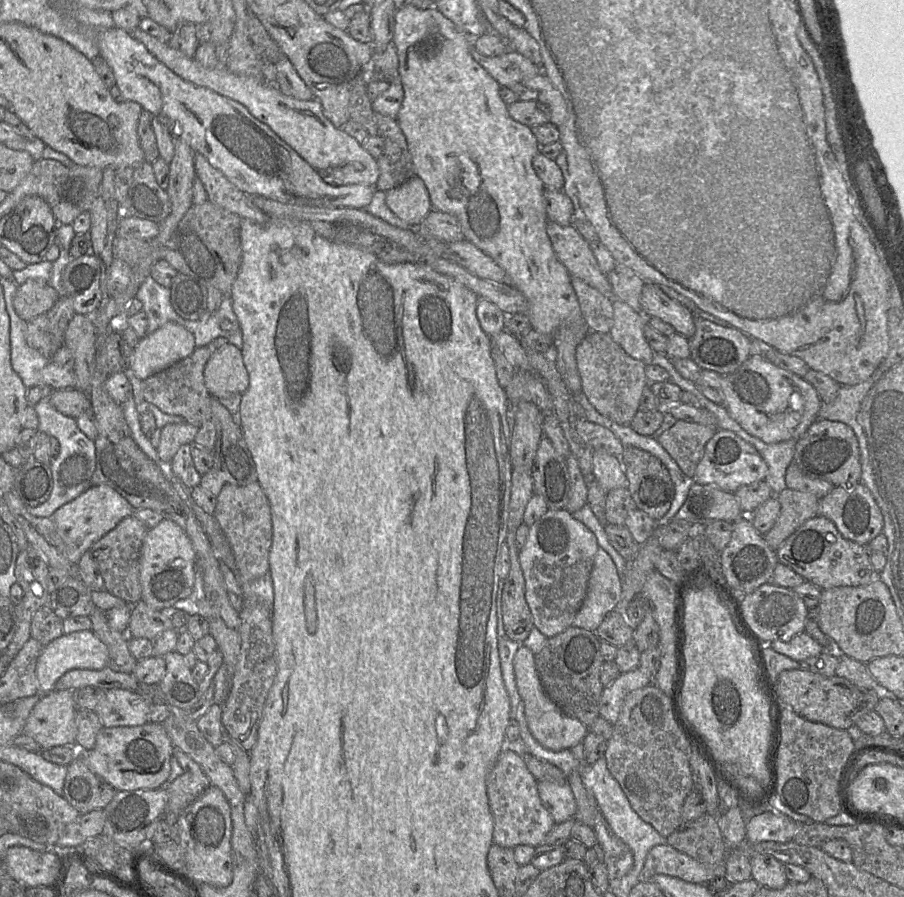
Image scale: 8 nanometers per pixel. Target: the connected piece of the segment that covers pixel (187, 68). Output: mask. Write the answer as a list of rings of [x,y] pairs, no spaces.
[[[139,27],[132,36],[143,43],[148,51],[182,79],[202,86],[242,104],[252,116],[265,123],[289,147],[309,163],[331,185],[362,184],[376,186],[380,170],[377,159],[343,129],[336,128],[322,111],[316,99],[298,100],[282,93],[275,84],[241,76],[227,68],[207,69],[194,58],[171,48],[168,43],[144,32]]]

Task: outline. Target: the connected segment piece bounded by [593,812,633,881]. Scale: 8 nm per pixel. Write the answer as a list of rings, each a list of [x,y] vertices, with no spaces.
[[[602,812],[597,814],[593,829],[603,850],[608,880],[622,878],[633,866],[631,849],[613,832]]]

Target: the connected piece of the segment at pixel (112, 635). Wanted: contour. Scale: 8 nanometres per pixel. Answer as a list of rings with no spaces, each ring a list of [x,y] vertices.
[[[95,607],[89,615],[93,633],[107,646],[107,667],[116,672],[132,673],[137,660],[132,656],[128,648],[129,638],[127,633],[121,633],[112,629],[105,611]]]

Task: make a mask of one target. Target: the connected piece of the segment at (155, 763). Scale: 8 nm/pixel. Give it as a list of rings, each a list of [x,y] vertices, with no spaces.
[[[146,723],[133,727],[102,727],[97,736],[94,748],[88,752],[79,752],[85,757],[89,768],[115,791],[153,790],[159,788],[169,777],[171,772],[170,759],[174,746],[161,723]]]

